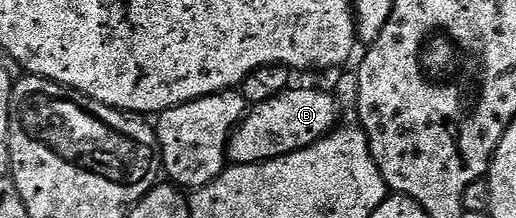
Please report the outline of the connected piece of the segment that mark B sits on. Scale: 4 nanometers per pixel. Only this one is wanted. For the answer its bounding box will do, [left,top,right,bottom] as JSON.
[227,88,340,165]

